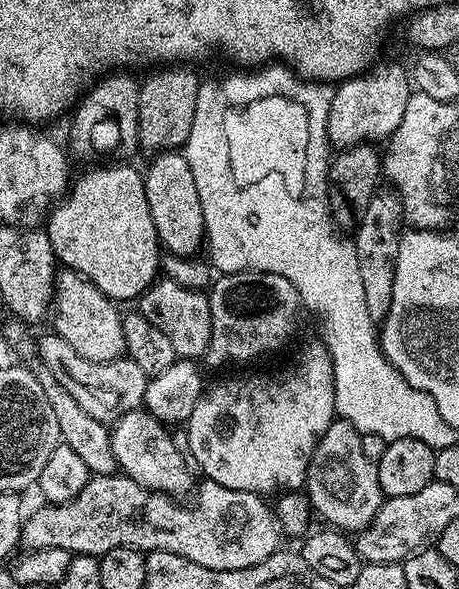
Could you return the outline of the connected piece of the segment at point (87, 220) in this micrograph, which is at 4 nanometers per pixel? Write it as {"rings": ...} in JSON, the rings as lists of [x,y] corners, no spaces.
{"rings":[[[145,188],[101,189],[101,205],[91,205],[91,213],[77,213],[77,219],[52,219],[49,214],[43,227],[58,262],[81,273],[114,301],[140,298],[160,272],[161,244]]]}

